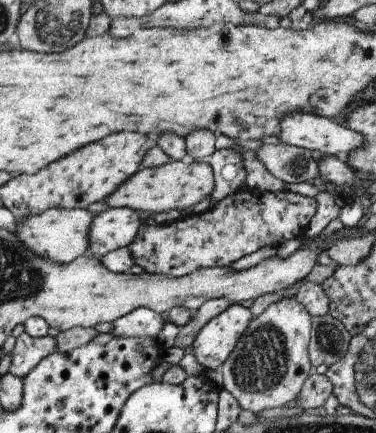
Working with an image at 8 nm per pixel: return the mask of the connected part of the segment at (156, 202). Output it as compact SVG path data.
M173 160L156 168L141 168L126 183L122 183L106 201L109 208L129 208L145 215L169 211L183 211L194 207L205 197L212 197L216 187L213 168L208 161Z

